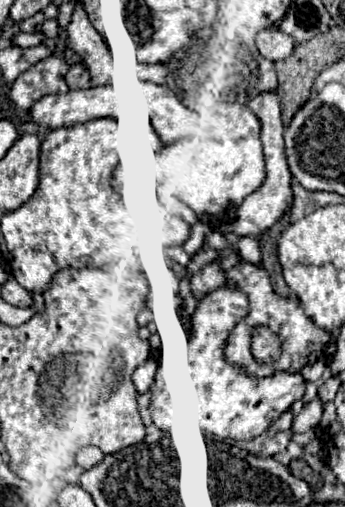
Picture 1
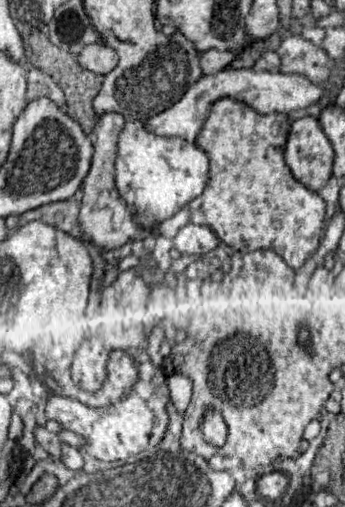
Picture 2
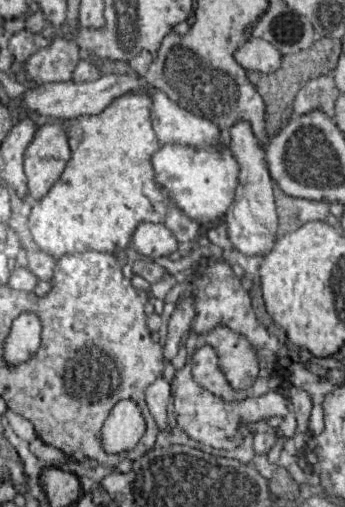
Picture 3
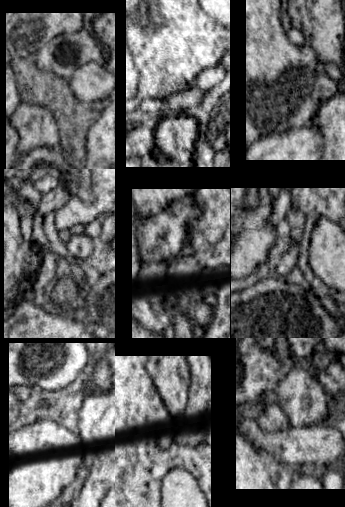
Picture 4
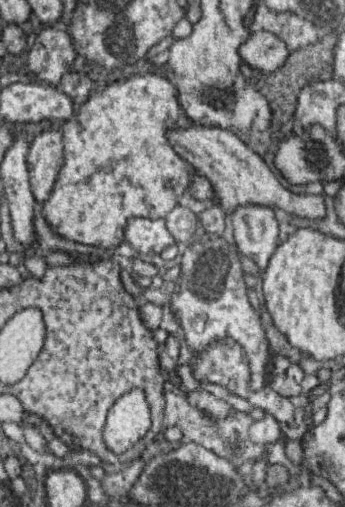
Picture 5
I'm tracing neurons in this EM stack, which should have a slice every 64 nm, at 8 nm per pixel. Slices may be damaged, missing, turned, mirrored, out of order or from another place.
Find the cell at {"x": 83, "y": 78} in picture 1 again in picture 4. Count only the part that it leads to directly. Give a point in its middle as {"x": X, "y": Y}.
{"x": 271, "y": 419}

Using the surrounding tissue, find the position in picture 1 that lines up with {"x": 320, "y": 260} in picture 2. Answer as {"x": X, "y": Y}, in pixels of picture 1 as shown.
{"x": 9, "y": 275}

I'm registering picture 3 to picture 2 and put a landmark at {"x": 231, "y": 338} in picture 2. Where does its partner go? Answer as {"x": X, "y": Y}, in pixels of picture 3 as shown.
{"x": 104, "y": 346}

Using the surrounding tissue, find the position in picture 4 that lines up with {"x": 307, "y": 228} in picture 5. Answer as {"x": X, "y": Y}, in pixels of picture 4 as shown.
{"x": 49, "y": 423}

